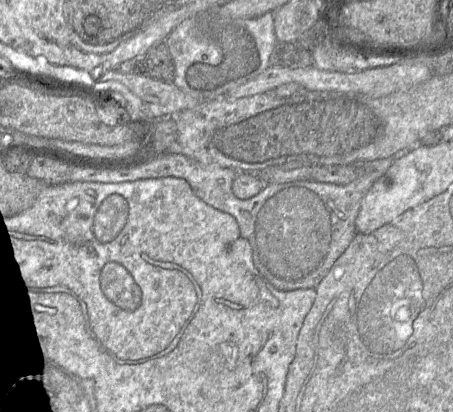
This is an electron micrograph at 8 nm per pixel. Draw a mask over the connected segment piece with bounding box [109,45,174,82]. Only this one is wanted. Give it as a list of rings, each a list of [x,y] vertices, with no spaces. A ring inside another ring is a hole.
[[[154,46],[149,49],[144,56],[137,56],[133,59],[126,60],[119,64],[116,69],[109,71],[117,71],[122,74],[135,74],[139,76],[151,76],[165,82],[173,82],[174,80],[174,63],[169,53],[168,46]]]

